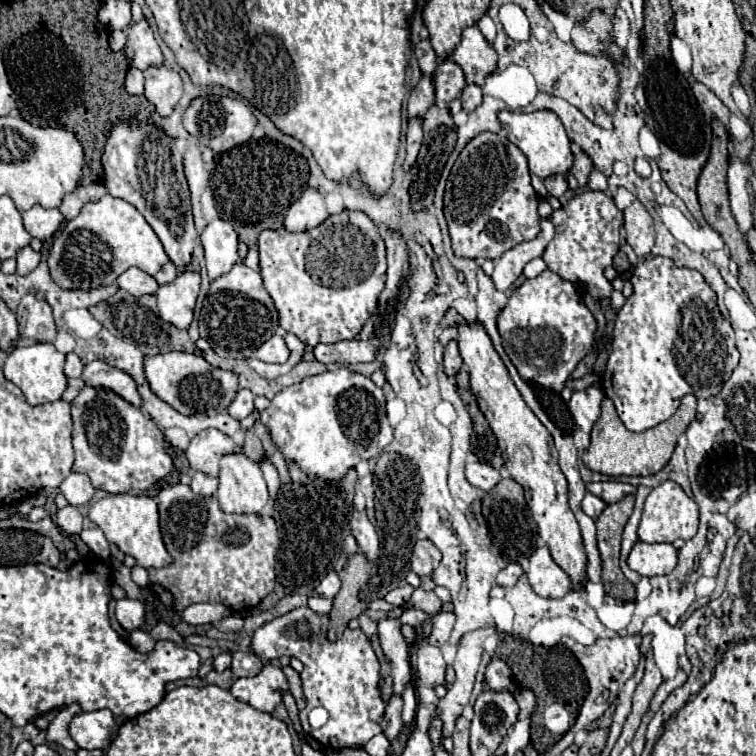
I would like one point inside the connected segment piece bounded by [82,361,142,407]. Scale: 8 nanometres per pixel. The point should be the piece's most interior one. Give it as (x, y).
(98, 374)

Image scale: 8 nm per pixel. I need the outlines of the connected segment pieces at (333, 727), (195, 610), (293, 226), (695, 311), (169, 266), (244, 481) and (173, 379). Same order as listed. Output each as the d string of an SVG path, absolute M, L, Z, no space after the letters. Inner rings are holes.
M294 609L260 627L252 637L252 651L264 659L262 671L278 671L278 667L270 663L276 657L298 657L304 663L300 673L302 691L306 695L306 707L300 711L304 731L328 749L358 749L382 733L380 723L386 703L380 693L380 661L362 629L346 629L336 643L330 643L326 639L326 623L326 615L312 615L310 609ZM318 705L328 709L330 719L326 727L312 729L308 725L308 713Z
M190 605L184 609L184 621L190 625L208 625L224 619L228 613L228 607L222 605Z
M308 189L292 207L286 211L284 227L292 233L302 233L318 227L328 217L324 195L316 189Z
M652 257L634 269L630 281L634 293L618 313L602 387L604 395L614 401L626 429L640 433L670 419L676 413L680 399L688 393L698 399L718 395L738 363L738 349L734 345L732 325L720 315L716 305L716 293L698 271L676 267L672 259L666 257Z
M170 261L170 263L166 263L166 265L162 267L160 273L154 275L154 279L158 281L158 285L164 285L164 283L172 283L172 281L176 279L176 275L178 275L178 269L176 269L176 265Z
M244 453L222 457L218 479L216 499L224 513L260 513L268 503L268 489L260 465Z
M172 351L166 355L148 357L144 361L144 373L154 393L182 415L192 415L192 413L216 415L234 401L238 391L238 375L234 371L212 367L204 357L194 353Z

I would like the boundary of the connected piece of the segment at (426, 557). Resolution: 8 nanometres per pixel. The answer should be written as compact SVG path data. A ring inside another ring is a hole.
M428 539L418 541L412 551L412 571L418 577L432 575L432 571L440 565L440 559L442 559L442 555L432 541L428 541Z

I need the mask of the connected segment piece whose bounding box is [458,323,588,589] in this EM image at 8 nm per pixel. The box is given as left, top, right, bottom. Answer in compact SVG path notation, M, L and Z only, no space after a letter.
M462 323L458 325L458 333L460 355L470 367L472 393L476 395L478 407L498 439L498 447L502 451L502 457L506 459L504 467L508 469L510 477L524 487L526 503L538 525L538 535L546 541L552 559L556 559L556 563L560 563L560 567L570 575L574 589L582 589L582 583L586 581L588 561L584 555L580 527L576 523L576 517L572 515L572 509L568 507L568 483L558 467L558 455L552 443L552 435L524 403L522 395L508 375L506 365L492 347L492 341L486 335L484 327L478 323Z

